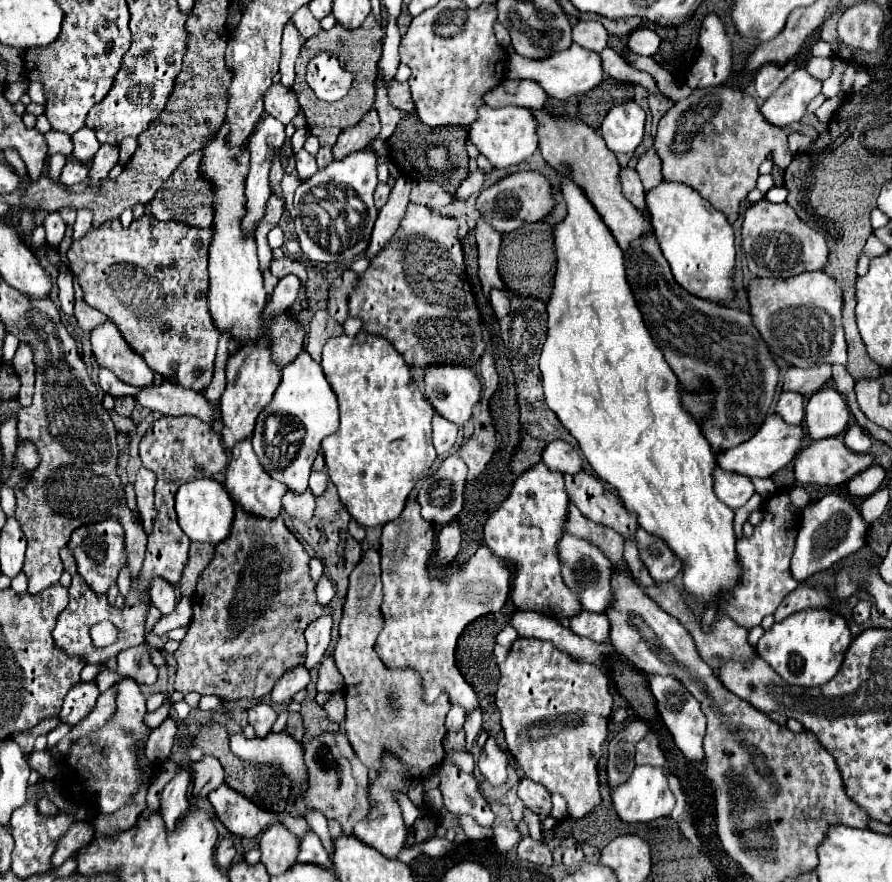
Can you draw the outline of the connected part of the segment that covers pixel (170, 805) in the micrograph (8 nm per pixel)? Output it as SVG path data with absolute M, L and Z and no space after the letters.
M180 769L162 791L160 817L166 825L166 833L172 833L178 827L178 821L182 821L182 817L188 813L188 787L190 773L186 773L186 769Z

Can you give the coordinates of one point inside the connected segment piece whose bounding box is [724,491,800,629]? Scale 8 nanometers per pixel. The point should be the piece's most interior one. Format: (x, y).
(766, 579)

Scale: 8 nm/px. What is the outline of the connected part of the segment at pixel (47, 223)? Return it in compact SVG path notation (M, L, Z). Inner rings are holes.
M58 211L48 213L44 219L44 227L46 227L46 243L54 249L60 247L60 243L64 241L64 235L66 235L66 223L62 221L60 213Z

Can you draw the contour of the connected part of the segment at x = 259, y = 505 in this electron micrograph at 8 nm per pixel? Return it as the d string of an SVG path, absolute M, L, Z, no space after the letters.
M244 439L240 441L234 449L232 449L232 459L228 463L228 469L226 469L226 481L224 481L228 493L248 511L248 513L254 513L258 517L278 517L280 515L280 507L282 507L282 497L284 493L288 491L286 485L274 481L264 469L262 465L258 463L258 457L256 453L252 451L252 443L250 439Z

